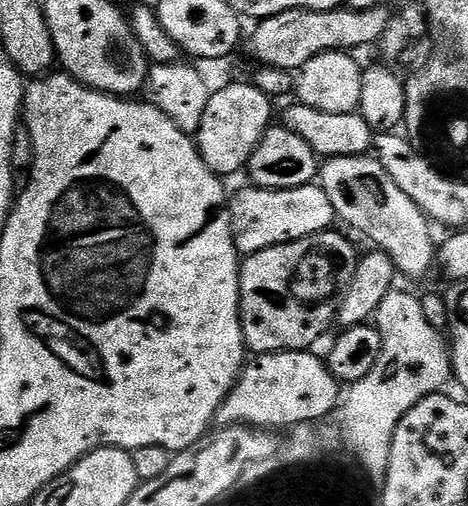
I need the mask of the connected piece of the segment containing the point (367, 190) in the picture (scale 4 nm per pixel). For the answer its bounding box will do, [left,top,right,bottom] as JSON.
[318,154,438,278]

